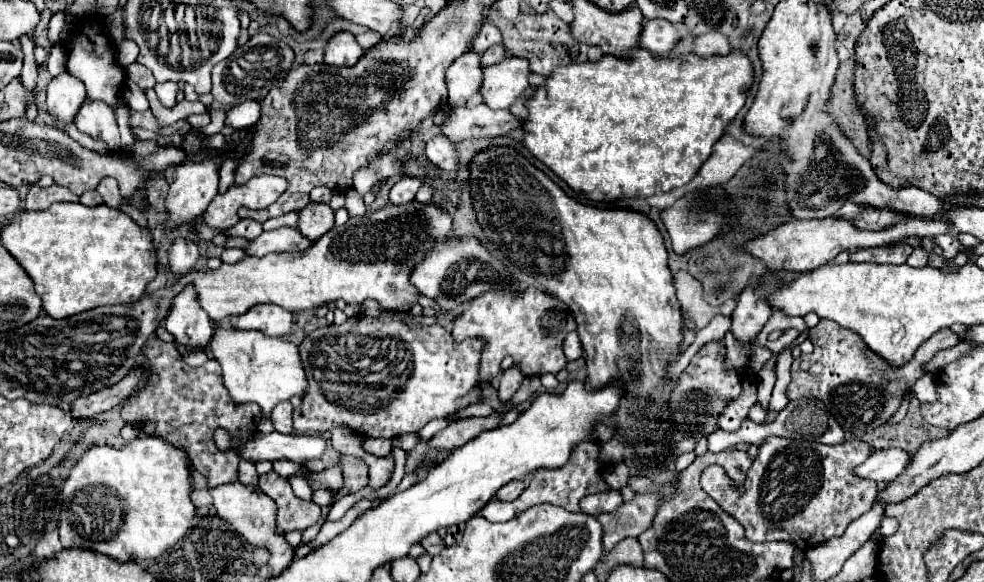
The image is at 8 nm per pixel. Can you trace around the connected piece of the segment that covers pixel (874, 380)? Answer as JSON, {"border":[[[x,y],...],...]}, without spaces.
{"border":[[[822,318],[818,326],[810,330],[808,338],[814,344],[814,352],[802,354],[792,362],[792,382],[786,390],[786,396],[788,400],[822,400],[830,414],[838,420],[838,424],[856,438],[886,424],[898,412],[906,390],[912,392],[914,382],[926,374],[924,366],[940,350],[948,350],[960,342],[960,338],[952,330],[940,330],[914,352],[914,358],[910,362],[894,368],[880,356],[876,356],[870,348],[866,348],[856,332],[838,326],[834,320]]]}

